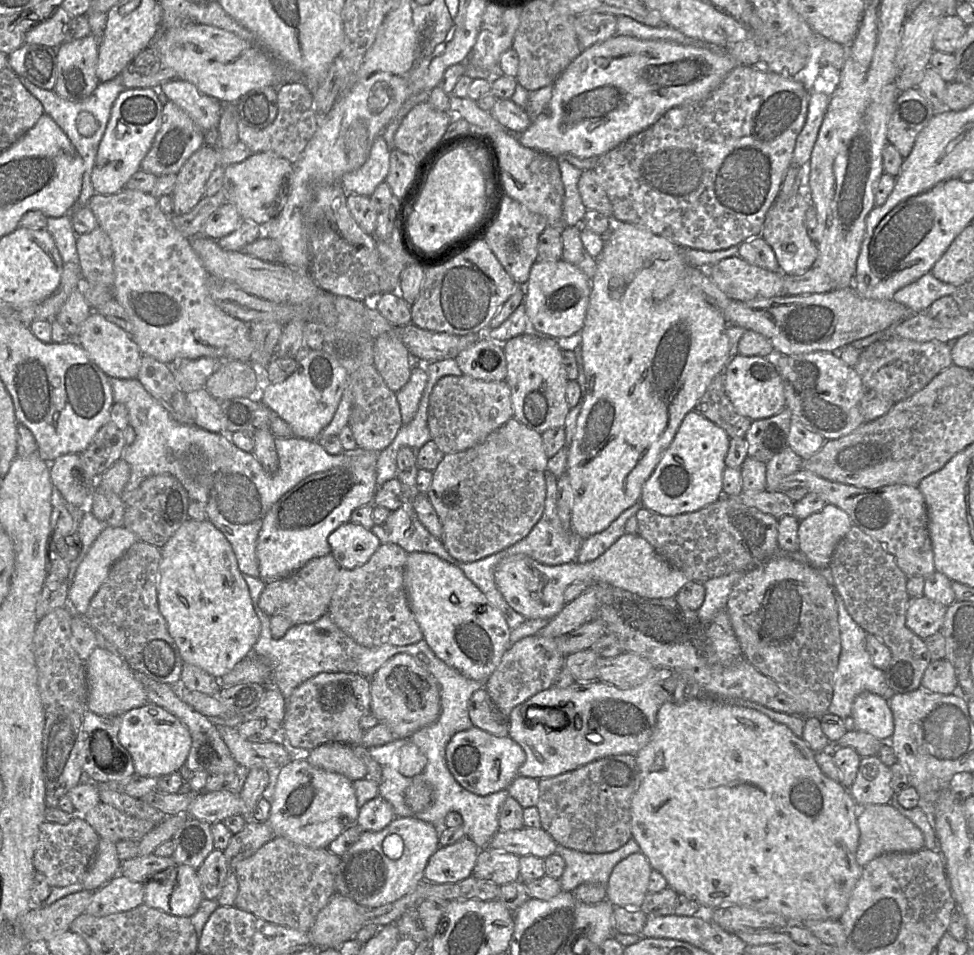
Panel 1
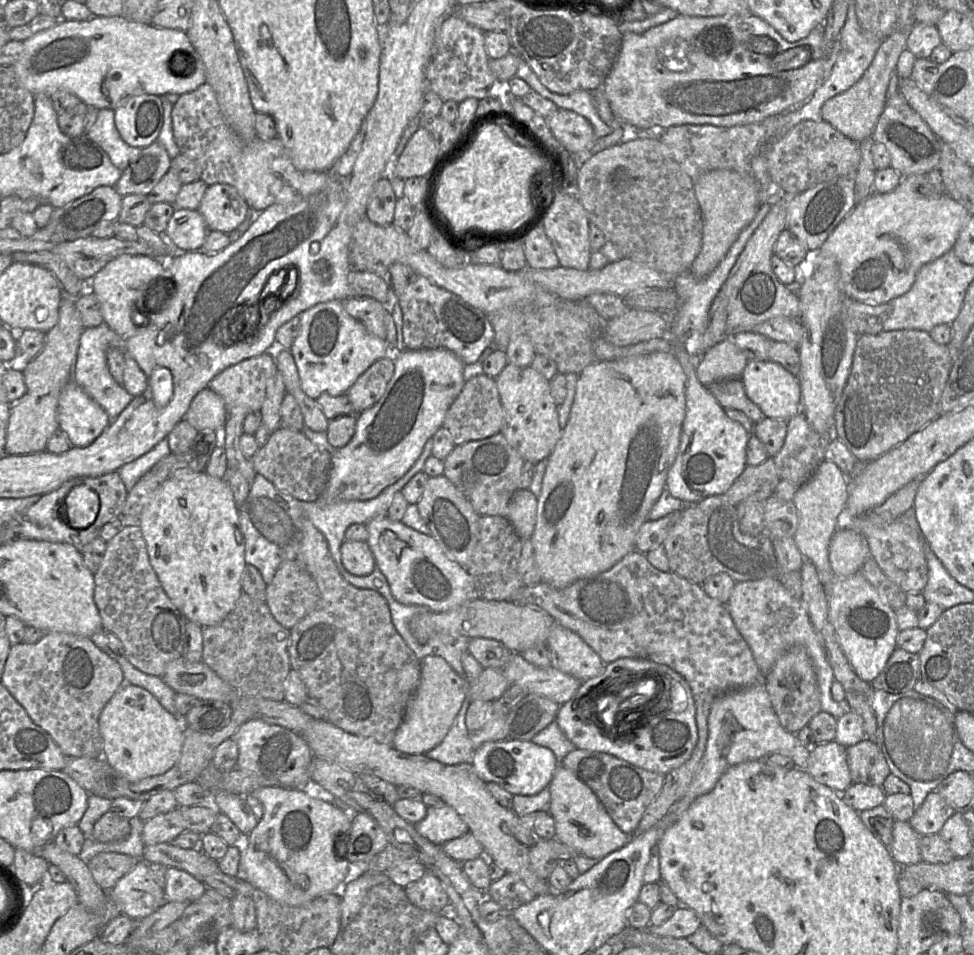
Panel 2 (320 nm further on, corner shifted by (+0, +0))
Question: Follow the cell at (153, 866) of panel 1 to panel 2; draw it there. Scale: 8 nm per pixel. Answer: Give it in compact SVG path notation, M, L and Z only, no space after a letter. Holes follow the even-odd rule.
M103 852L94 856L87 866L97 885L110 891L121 877L132 870L137 860L126 854Z

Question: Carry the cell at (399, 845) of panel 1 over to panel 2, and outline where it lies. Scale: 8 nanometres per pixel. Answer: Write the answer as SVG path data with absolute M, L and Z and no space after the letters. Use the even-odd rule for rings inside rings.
M450 806L427 807L423 820L415 824L420 835L436 845L461 837L469 831L467 824Z

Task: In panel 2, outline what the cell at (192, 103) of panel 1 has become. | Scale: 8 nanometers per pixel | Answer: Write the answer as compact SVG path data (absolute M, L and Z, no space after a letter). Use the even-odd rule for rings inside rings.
M204 83L196 90L179 95L172 109L172 125L175 142L181 154L192 159L200 169L200 179L207 185L228 184L245 199L251 212L262 212L273 204L296 204L320 192L327 183L327 172L299 171L276 137L262 140L256 137L250 142L241 139L226 123L212 87Z

